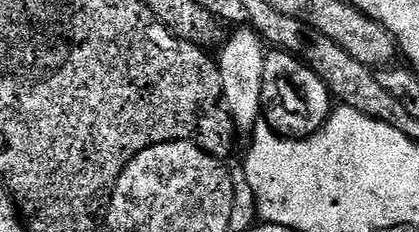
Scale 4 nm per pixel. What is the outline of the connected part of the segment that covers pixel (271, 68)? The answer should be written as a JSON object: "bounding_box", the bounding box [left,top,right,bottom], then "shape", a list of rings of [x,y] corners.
{"bounding_box":[261,50,334,140],"shape":[[[272,50],[265,58],[261,106],[263,119],[278,135],[300,140],[314,135],[324,126],[334,107],[334,101],[322,78],[318,78],[310,66],[289,52]]]}

